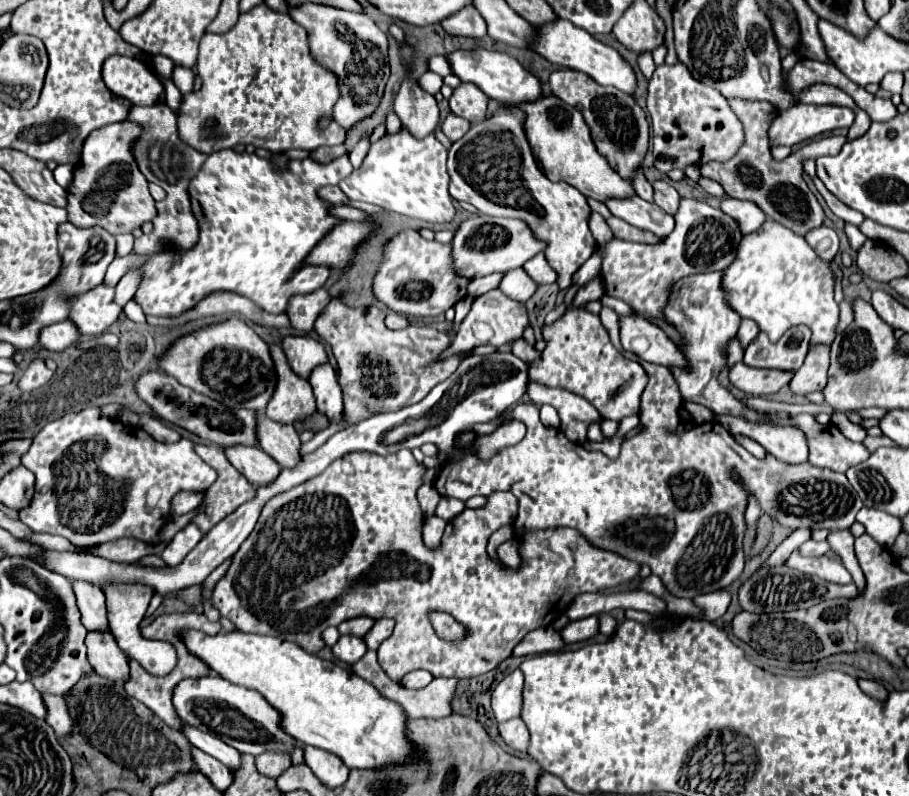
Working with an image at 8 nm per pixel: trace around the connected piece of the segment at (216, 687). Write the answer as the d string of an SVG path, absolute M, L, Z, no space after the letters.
M206 675L200 679L182 679L174 687L172 705L182 721L192 723L200 731L208 731L220 741L228 743L230 747L236 747L240 753L260 755L264 751L288 751L296 745L304 747L296 739L284 735L280 731L280 715L272 705L266 703L266 699L246 687L232 685L226 679L220 679L218 675Z

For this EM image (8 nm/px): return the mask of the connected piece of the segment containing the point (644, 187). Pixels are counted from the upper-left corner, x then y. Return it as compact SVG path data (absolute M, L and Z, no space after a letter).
M642 169L640 171L636 171L636 177L634 177L634 191L636 191L636 195L638 197L642 197L642 199L646 199L646 201L654 201L654 189L652 189L652 185L646 181L646 177L644 177L644 173L642 173Z

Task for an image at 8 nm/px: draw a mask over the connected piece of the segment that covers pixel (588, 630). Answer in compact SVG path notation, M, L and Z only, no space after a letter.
M586 617L586 619L578 619L578 621L570 621L562 631L560 637L564 639L564 643L578 643L578 641L586 641L590 637L594 637L598 633L598 617Z

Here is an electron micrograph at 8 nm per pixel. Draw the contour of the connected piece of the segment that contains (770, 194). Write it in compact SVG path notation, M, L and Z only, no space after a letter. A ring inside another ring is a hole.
M740 99L730 101L730 107L744 125L744 133L746 133L744 147L728 163L704 163L704 167L700 167L700 173L706 179L718 181L724 187L724 191L728 193L728 197L754 201L768 217L776 219L778 223L784 223L788 229L792 229L794 233L798 233L802 237L808 231L822 227L826 215L824 215L818 199L814 197L814 193L810 193L808 185L804 185L802 161L818 159L822 155L837 155L847 141L846 136L820 137L796 152L792 152L788 159L774 161L770 155L770 145L768 145L768 127L770 127L772 119L776 117L778 109L768 101L740 101Z

